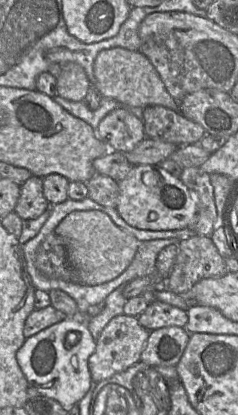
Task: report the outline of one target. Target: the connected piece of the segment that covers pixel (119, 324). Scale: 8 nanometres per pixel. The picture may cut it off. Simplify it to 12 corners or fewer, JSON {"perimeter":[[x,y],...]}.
{"perimeter":[[138,317],[112,318],[89,358],[93,383],[141,361],[151,331]]}

